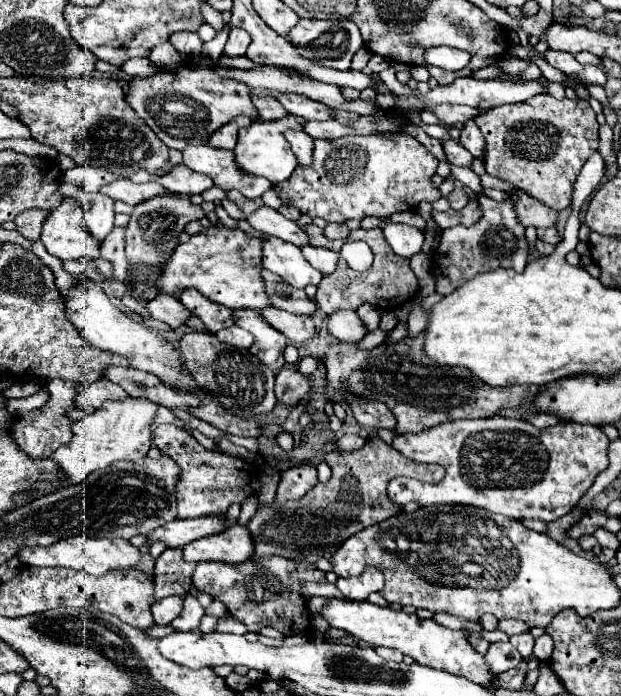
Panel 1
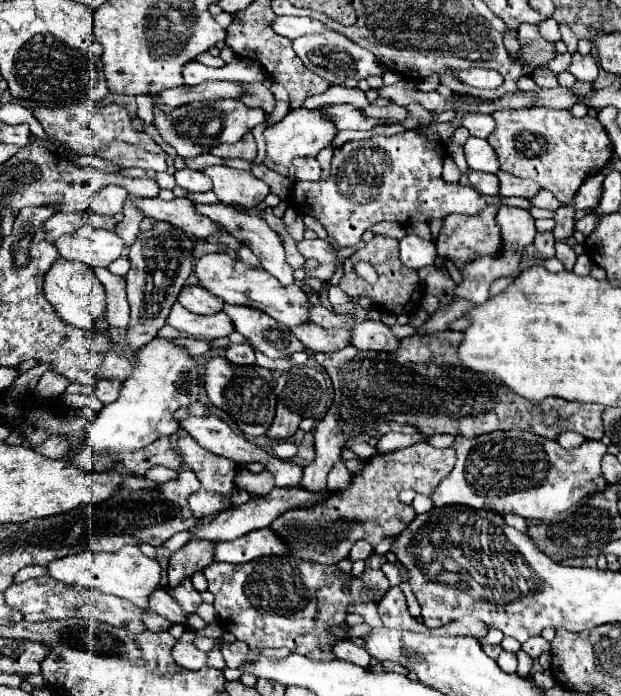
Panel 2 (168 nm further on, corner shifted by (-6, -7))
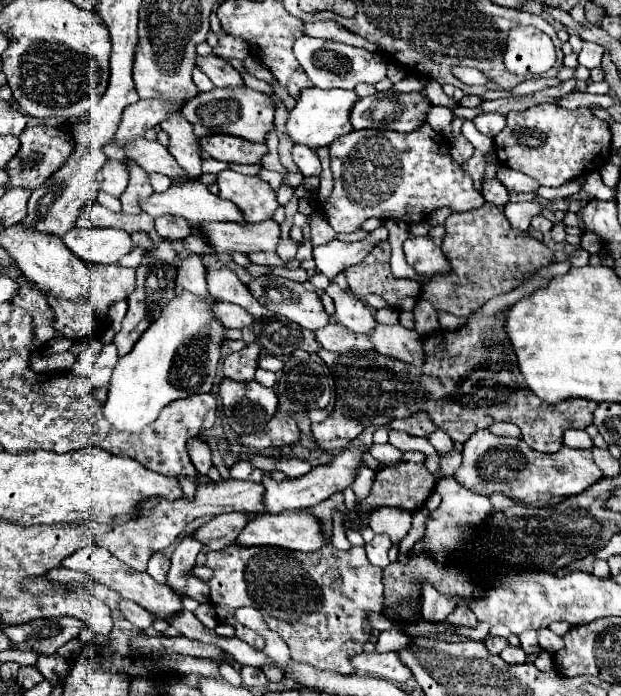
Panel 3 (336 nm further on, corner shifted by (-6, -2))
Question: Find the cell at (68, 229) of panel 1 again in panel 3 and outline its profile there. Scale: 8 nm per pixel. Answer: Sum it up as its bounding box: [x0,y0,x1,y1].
[63,228,133,264]

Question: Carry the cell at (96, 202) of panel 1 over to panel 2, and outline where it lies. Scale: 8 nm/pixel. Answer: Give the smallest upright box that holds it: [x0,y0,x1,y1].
[91,185,127,217]

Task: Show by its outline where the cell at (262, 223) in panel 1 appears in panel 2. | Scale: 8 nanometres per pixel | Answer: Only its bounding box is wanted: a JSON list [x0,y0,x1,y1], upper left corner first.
[297,239,339,283]

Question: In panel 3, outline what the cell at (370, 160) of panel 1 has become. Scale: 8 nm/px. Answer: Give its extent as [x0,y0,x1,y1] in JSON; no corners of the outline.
[325,122,485,234]

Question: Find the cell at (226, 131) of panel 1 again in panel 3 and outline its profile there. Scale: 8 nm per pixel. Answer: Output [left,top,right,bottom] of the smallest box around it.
[199,134,267,164]

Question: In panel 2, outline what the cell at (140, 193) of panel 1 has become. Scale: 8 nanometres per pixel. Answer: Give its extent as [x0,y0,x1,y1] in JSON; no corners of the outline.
[137,197,217,239]

